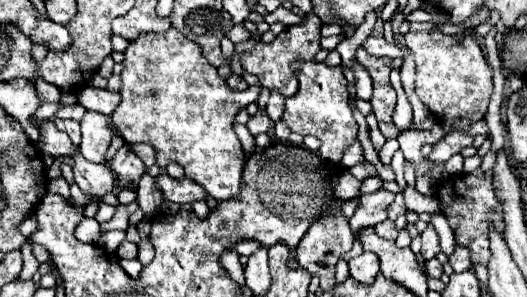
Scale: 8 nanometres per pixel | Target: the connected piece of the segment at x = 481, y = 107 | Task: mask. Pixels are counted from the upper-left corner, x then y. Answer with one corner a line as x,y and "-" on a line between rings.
440,30
432,32
408,32
406,46
416,58
416,94
426,108
436,116
446,134
460,130
470,132
470,126
484,118
494,84
492,70
482,54
478,38
464,34
460,40

